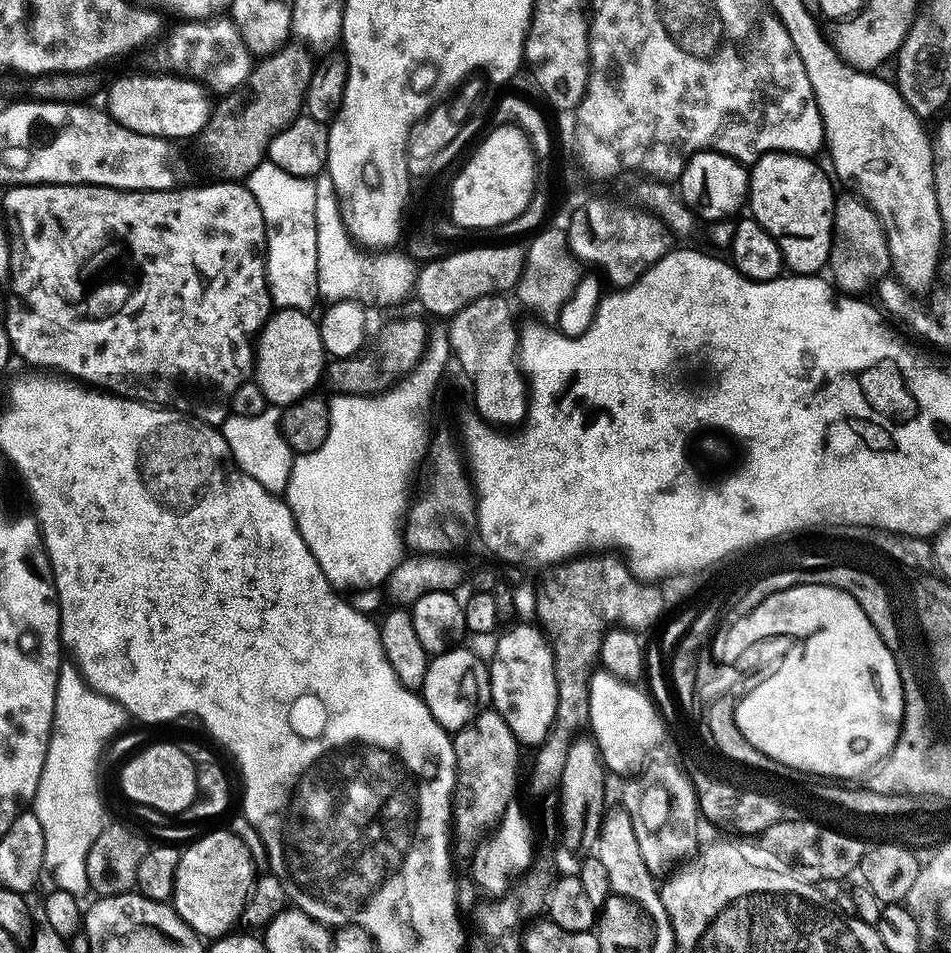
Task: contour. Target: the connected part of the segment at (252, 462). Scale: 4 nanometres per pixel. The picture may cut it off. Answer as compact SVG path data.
M269 406L262 414L254 414L254 418L228 415L222 421L222 431L232 461L243 470L258 486L273 494L284 494L288 491L294 453L280 430L281 409Z

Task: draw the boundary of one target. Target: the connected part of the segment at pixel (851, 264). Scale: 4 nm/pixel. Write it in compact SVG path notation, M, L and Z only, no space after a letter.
M855 194L836 196L832 211L832 249L828 255L827 271L832 271L830 280L841 293L864 294L868 287L879 285L889 275L892 255L878 214L865 200Z

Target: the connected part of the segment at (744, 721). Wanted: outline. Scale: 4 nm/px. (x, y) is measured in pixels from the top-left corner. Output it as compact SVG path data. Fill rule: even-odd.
M795 584L793 588L787 588L770 598L766 598L766 602L762 602L762 606L758 606L758 610L746 614L743 623L748 627L749 636L766 642L764 631L768 627L790 626L795 621L801 623L799 627L805 632L804 644L796 644L796 652L792 652L792 660L788 660L788 664L784 664L784 668L780 668L780 673L773 675L772 680L766 681L765 684L760 684L760 688L756 688L756 692L752 692L752 696L748 696L748 700L744 700L744 704L739 704L735 708L737 728L742 730L746 742L756 747L758 751L767 753L770 758L774 758L774 762L784 762L786 766L791 768L813 770L819 776L841 777L862 774L871 768L875 761L882 760L888 755L889 747L895 744L900 733L900 721L904 718L904 700L898 666L895 665L894 658L890 658L887 643L882 642L878 630L874 630L870 618L866 618L866 614L862 610L862 606L858 606L858 602L854 602L852 596L830 586Z

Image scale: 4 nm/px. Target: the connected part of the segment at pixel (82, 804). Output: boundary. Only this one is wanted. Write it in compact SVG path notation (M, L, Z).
M61 663L56 683L52 737L48 739L42 778L30 808L36 813L38 822L42 822L42 834L46 838L45 861L60 860L58 887L77 898L83 897L84 891L89 891L86 862L90 846L94 846L98 834L106 827L104 804L100 801L100 788L96 785L96 763L108 739L118 735L120 727L129 720L122 705L88 686L75 664Z

